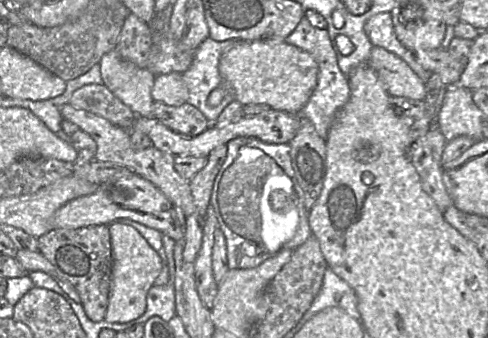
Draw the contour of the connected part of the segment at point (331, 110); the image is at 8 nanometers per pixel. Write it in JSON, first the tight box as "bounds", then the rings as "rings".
{"bounds":[285,16,350,140],"rings":[[[305,16],[294,31],[285,38],[285,42],[310,53],[318,64],[316,88],[298,115],[310,120],[318,135],[325,140],[337,113],[350,98],[348,77],[338,66],[337,53],[331,42],[329,32],[326,29],[314,27]]]}

